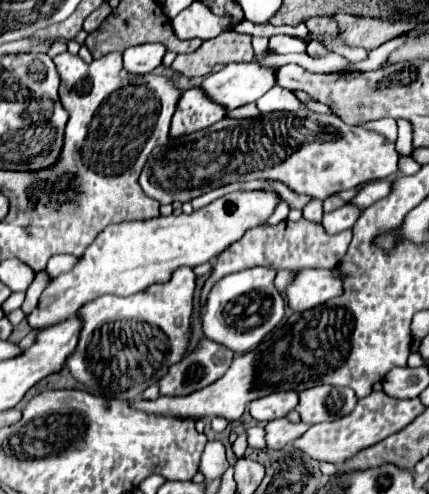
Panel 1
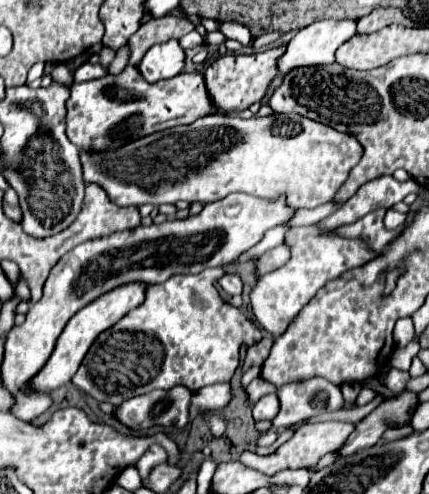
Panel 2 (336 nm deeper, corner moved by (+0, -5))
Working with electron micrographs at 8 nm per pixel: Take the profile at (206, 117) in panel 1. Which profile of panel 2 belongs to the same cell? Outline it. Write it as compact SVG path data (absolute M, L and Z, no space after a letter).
M283 46L259 54L249 54L249 56L231 54L231 56L217 58L205 70L205 84L215 110L219 110L219 114L233 114L233 112L243 112L251 108L255 102L259 102L269 82L279 74L275 70L275 58L279 58L279 54L283 54Z

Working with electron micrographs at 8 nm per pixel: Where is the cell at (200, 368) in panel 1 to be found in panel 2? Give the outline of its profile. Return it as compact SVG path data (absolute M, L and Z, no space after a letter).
M175 386L171 390L153 390L149 394L135 396L117 406L115 416L123 424L133 428L183 428L189 422L189 398L191 392L185 386Z

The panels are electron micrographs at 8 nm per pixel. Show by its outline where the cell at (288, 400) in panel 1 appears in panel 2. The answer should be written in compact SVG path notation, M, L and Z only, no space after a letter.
M275 392L263 396L263 398L253 406L253 418L255 418L255 420L273 420L277 412L279 412L279 398L277 398Z

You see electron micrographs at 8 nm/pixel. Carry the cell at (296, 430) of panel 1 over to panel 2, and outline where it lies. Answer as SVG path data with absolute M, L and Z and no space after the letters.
M335 421L315 422L315 424L303 424L289 440L287 444L279 446L273 454L259 456L255 452L244 451L240 456L241 464L257 470L268 477L271 477L285 468L307 468L315 466L327 452L333 452L343 446L347 436L353 432L353 424Z

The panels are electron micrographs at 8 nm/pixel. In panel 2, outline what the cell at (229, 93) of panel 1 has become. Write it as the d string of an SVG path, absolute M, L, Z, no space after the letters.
M317 20L301 28L277 60L281 74L303 66L325 66L335 62L335 50L355 36L355 20Z

